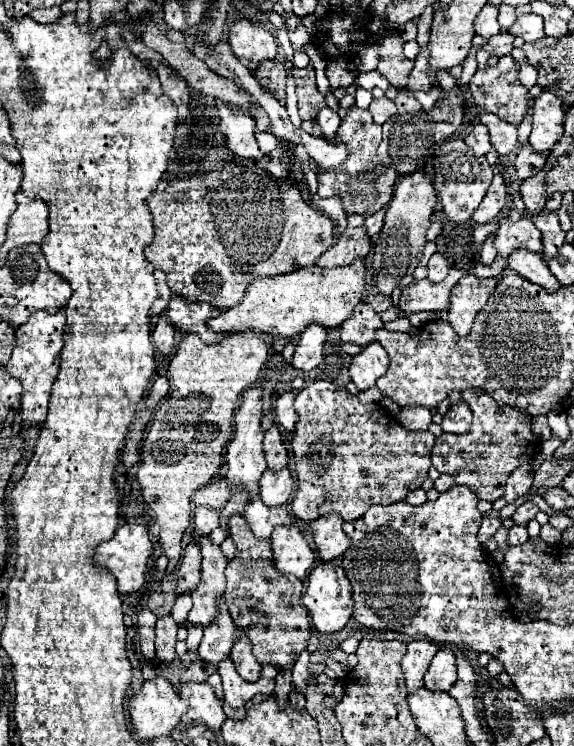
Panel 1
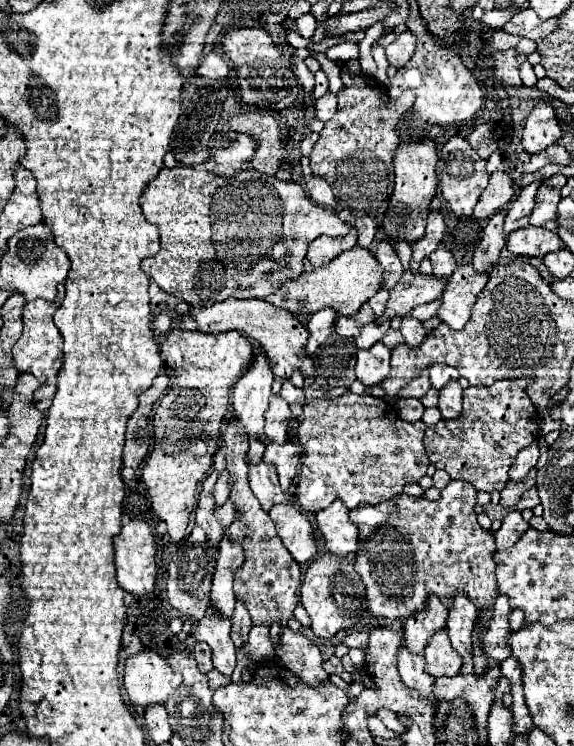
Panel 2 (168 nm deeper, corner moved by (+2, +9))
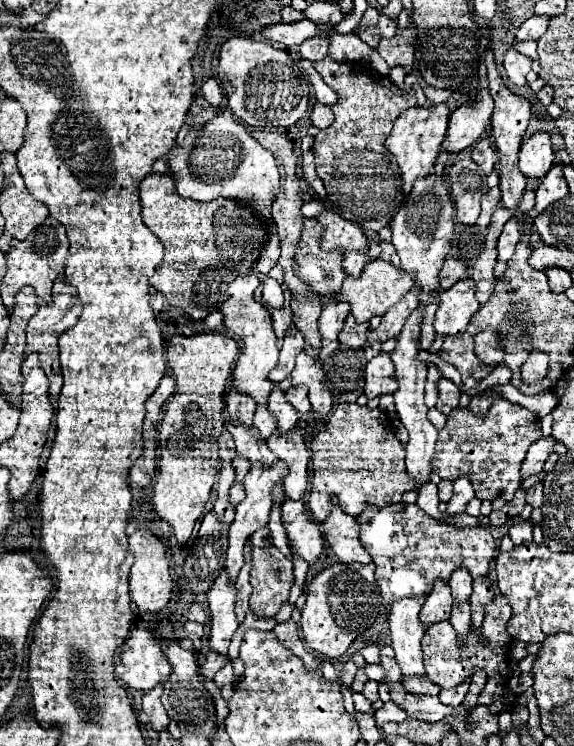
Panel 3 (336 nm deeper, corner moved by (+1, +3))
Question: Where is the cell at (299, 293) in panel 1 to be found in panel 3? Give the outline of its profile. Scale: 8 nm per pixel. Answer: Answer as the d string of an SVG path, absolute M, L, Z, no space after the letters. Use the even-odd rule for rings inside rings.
M371 259L365 263L363 271L359 277L351 277L347 275L341 289L333 295L327 297L327 301L335 301L335 303L349 303L351 305L351 315L355 317L357 323L365 323L369 321L373 315L383 315L391 305L395 305L403 295L407 295L407 291L413 287L413 279L397 269L395 265L387 263L387 261L381 261L381 259Z

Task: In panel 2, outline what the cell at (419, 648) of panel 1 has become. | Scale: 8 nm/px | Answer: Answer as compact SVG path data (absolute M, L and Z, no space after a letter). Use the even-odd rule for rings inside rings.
M432 595L432 599L426 599L426 611L418 611L418 615L410 615L404 623L404 635L406 635L406 647L412 653L420 653L426 647L426 641L440 629L446 627L448 611L442 607L442 601L438 595Z

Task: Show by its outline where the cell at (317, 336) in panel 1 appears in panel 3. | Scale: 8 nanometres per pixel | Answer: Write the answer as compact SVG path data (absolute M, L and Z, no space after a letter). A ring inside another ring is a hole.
M329 303L329 305L323 307L321 317L319 317L319 333L323 337L323 347L321 347L323 357L337 349L337 345L339 345L337 335L343 329L343 323L345 323L347 315L349 315L349 309L343 303L339 303L339 305Z

